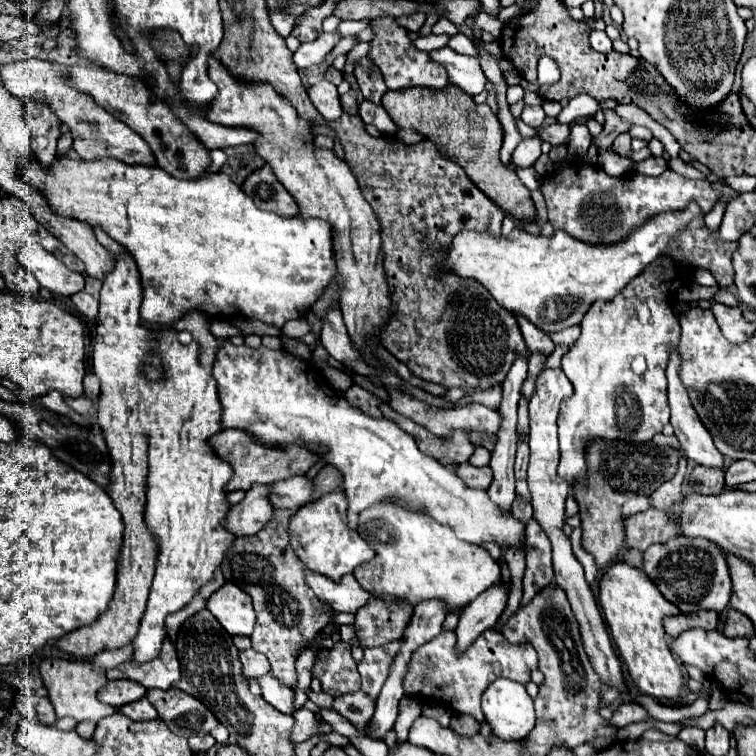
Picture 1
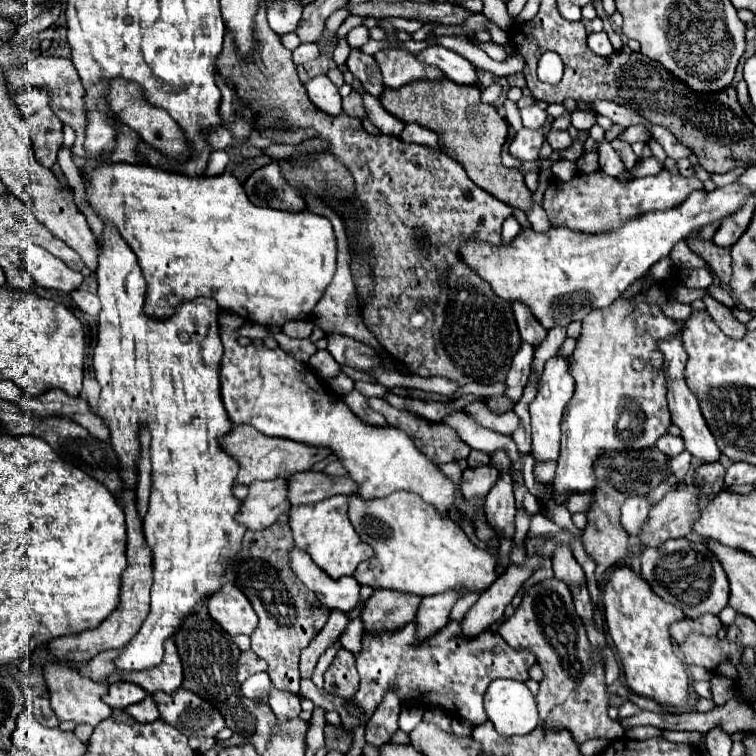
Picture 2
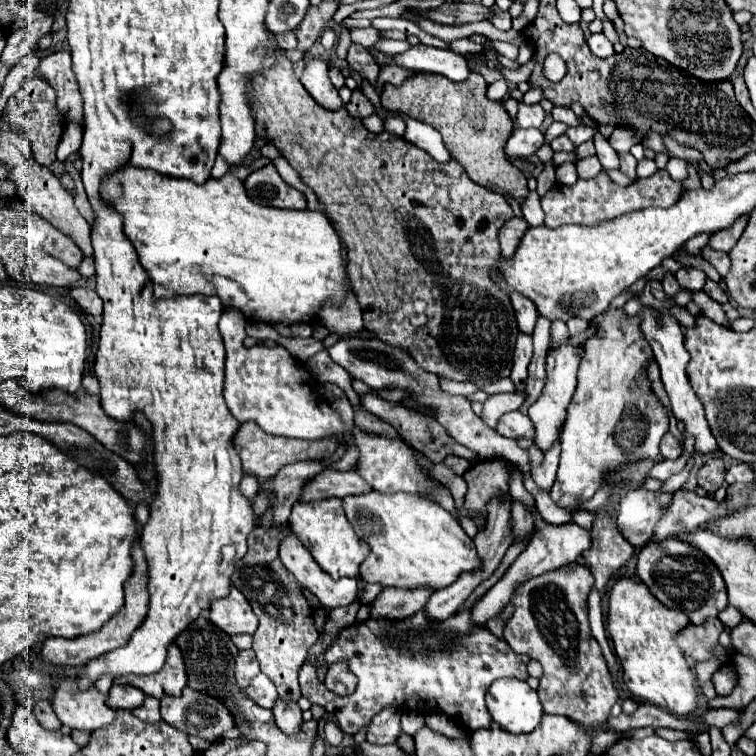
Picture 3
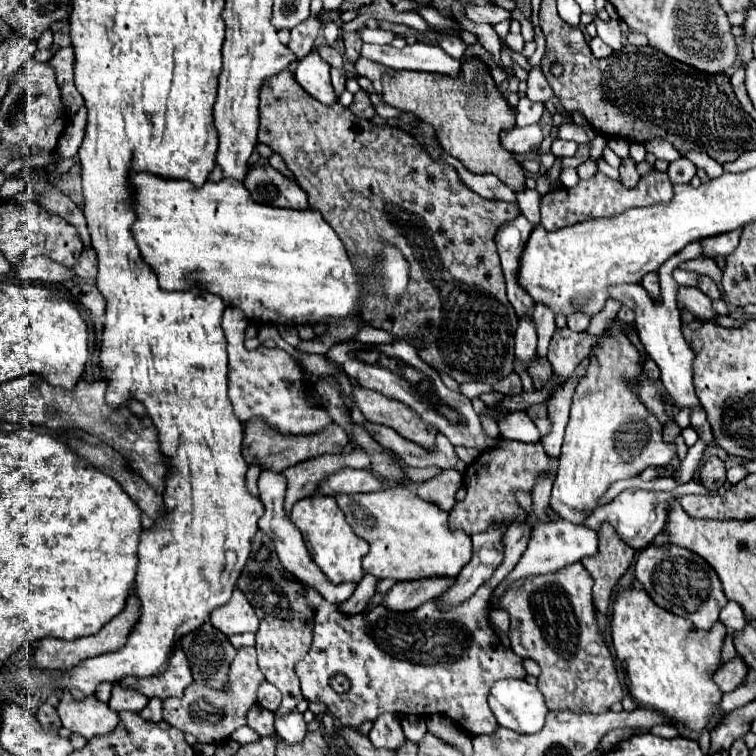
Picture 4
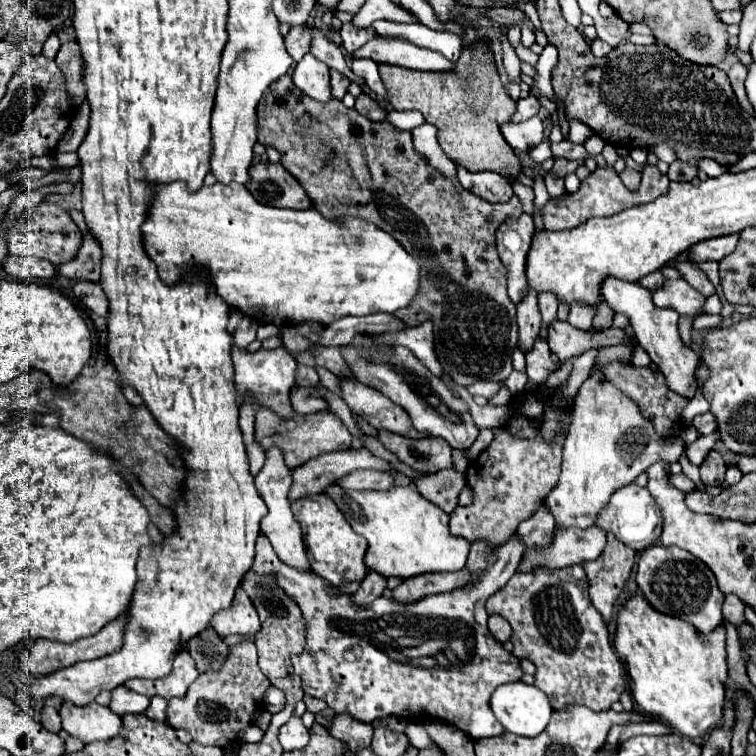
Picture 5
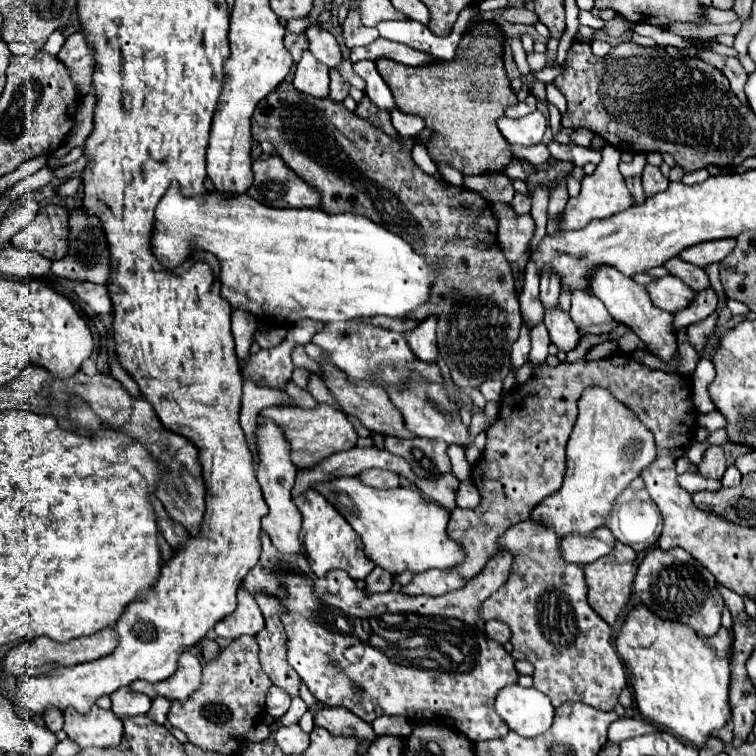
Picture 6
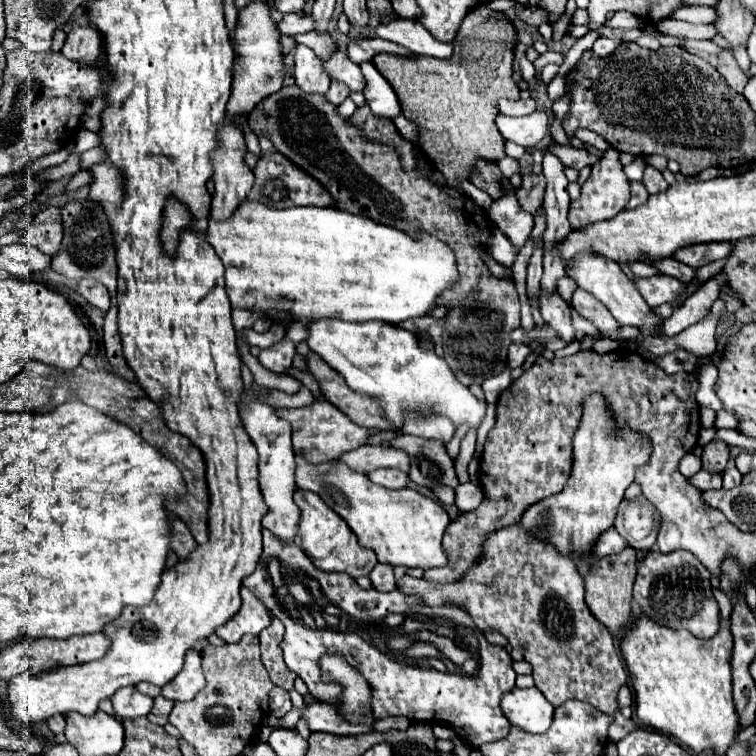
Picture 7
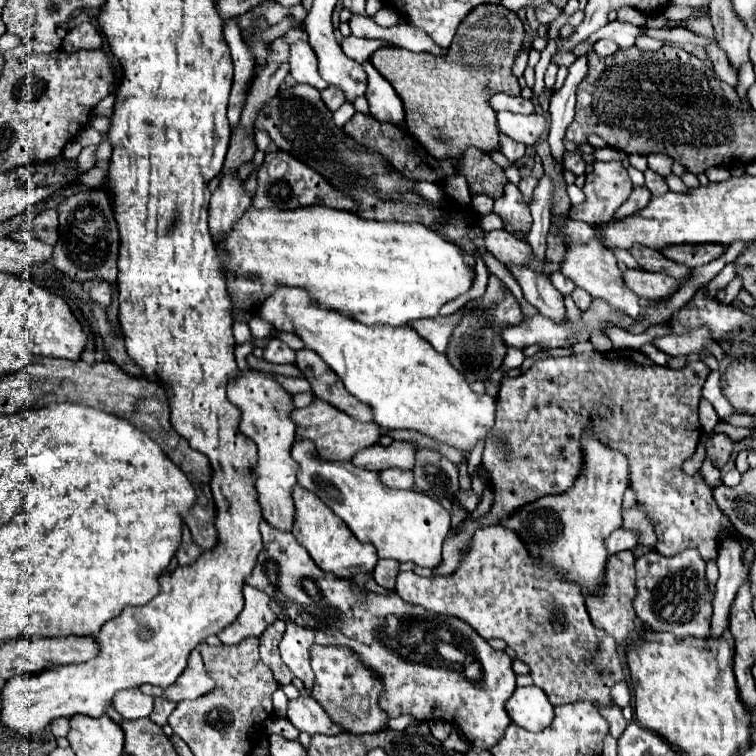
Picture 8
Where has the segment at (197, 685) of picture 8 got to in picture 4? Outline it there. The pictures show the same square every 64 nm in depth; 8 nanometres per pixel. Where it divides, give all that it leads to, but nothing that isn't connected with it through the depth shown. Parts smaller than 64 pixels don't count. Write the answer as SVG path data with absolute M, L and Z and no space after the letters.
M176 648L172 652L166 674L158 674L158 678L124 678L118 684L126 686L126 688L134 688L148 698L158 696L158 698L166 700L170 696L180 698L192 682L194 682L194 676L192 676L192 670L190 670L190 660L184 654L184 650Z

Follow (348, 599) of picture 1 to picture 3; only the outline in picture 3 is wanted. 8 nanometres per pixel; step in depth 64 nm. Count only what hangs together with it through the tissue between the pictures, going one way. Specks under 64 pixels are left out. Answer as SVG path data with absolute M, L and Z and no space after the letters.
M284 530L280 540L280 560L296 576L296 580L308 588L326 608L346 606L356 598L358 580L342 578L332 580L312 558L312 554L302 546L292 530Z

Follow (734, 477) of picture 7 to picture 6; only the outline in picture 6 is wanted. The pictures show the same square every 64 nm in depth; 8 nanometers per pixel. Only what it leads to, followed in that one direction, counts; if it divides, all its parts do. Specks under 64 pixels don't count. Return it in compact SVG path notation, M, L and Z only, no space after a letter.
M728 466L726 472L724 472L724 476L722 476L722 486L724 486L724 488L738 486L738 484L740 484L740 478L742 478L742 474L738 472L738 468L736 468L736 466Z

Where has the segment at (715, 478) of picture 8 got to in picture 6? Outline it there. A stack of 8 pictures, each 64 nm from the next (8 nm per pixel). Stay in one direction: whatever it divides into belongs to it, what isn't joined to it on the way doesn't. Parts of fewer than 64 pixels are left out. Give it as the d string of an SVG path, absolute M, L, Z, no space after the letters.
M686 472L682 476L678 476L678 484L682 488L686 488L688 492L700 492L700 490L718 490L722 484L718 480L710 480L702 474L692 474L692 472Z

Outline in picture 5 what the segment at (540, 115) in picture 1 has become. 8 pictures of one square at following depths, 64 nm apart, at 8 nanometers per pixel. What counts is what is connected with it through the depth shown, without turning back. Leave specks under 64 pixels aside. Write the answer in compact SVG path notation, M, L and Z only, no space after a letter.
M534 96L518 100L518 108L516 108L514 116L512 116L512 122L522 122L522 120L538 114L538 110L540 110L540 102Z

